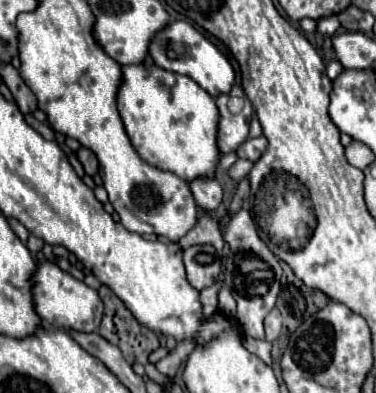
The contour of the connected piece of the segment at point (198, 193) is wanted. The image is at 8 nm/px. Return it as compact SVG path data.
M196 179L190 183L192 195L202 211L210 213L222 203L222 187L216 179Z

